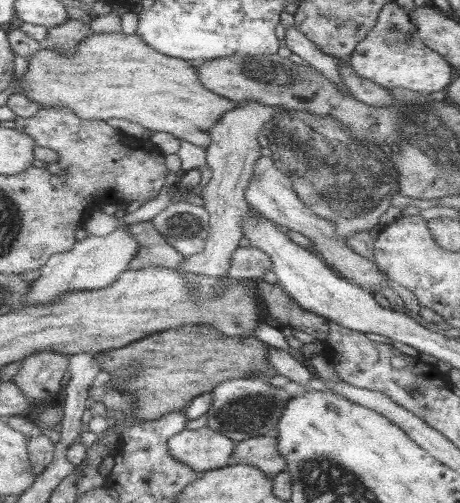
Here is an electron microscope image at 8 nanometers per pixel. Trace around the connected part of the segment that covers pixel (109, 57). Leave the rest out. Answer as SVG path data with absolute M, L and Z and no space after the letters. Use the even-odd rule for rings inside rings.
M122 31L118 33L94 33L89 34L86 39L80 44L77 44L75 52L63 52L58 50L52 50L50 47L41 47L38 52L35 52L31 58L29 58L28 71L24 74L24 77L20 80L20 85L16 88L16 91L22 91L31 101L38 103L41 106L41 110L45 112L51 111L54 107L66 107L70 111L74 112L76 116L83 118L84 120L103 120L107 121L110 118L122 118L129 120L144 126L148 130L155 130L156 132L170 132L176 138L182 139L199 147L207 147L211 143L209 130L222 118L225 112L228 112L232 108L236 108L238 104L234 101L228 100L223 96L214 94L211 90L208 90L200 82L197 67L190 66L187 61L182 59L176 59L174 57L166 56L154 48L146 45L138 36L124 34Z

